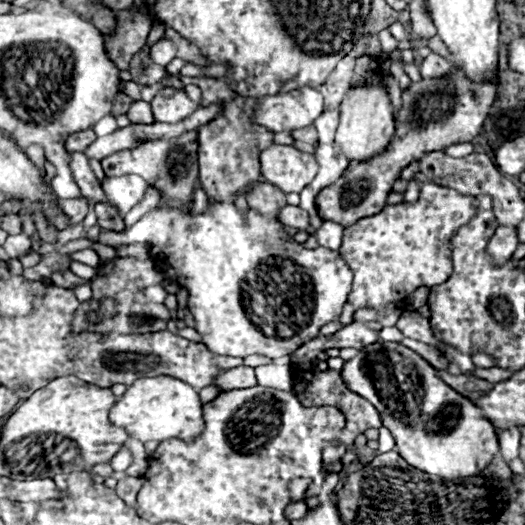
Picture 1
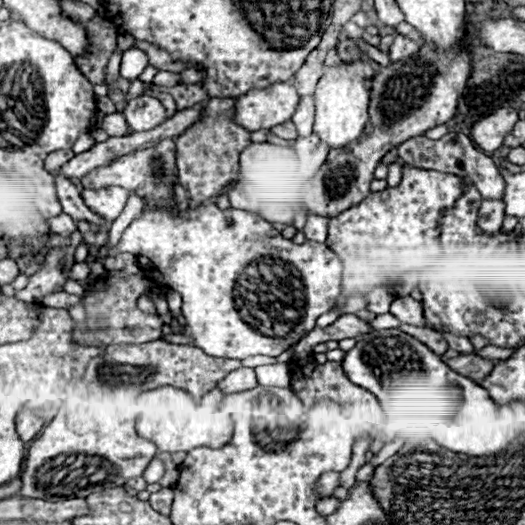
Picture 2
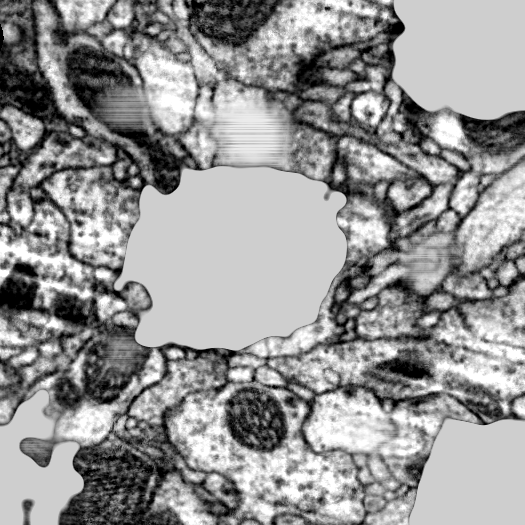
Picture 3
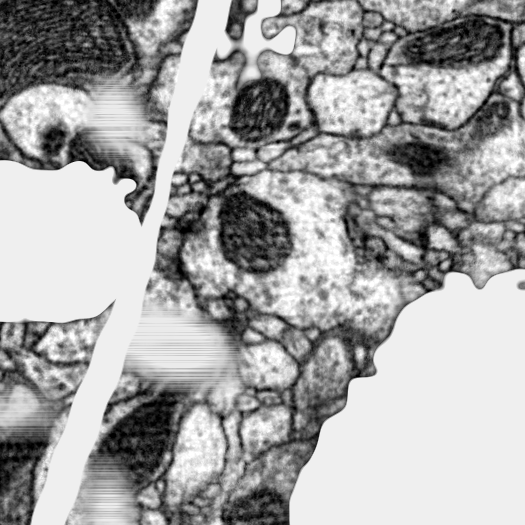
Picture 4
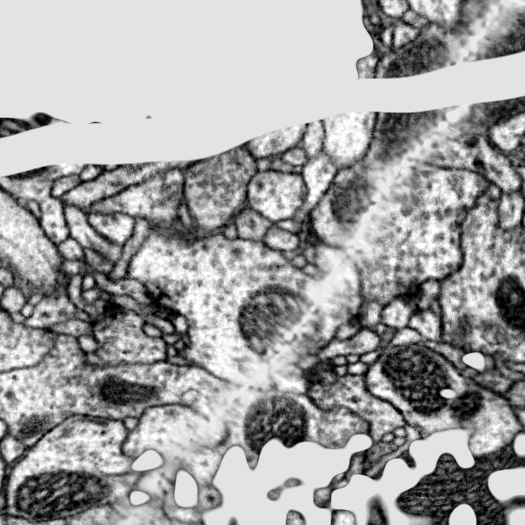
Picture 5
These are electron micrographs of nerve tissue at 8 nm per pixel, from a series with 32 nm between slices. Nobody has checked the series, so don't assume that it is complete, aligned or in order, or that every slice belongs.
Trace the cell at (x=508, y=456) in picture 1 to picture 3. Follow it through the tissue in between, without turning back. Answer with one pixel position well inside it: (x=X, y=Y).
(x=0, y=406)

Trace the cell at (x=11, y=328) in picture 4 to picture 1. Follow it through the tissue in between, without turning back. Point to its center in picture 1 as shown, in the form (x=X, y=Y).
(x=500, y=249)

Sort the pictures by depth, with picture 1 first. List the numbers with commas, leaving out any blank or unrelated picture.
1, 2, 5, 3, 4

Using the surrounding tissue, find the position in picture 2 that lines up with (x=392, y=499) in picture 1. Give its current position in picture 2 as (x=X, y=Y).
(x=425, y=485)

